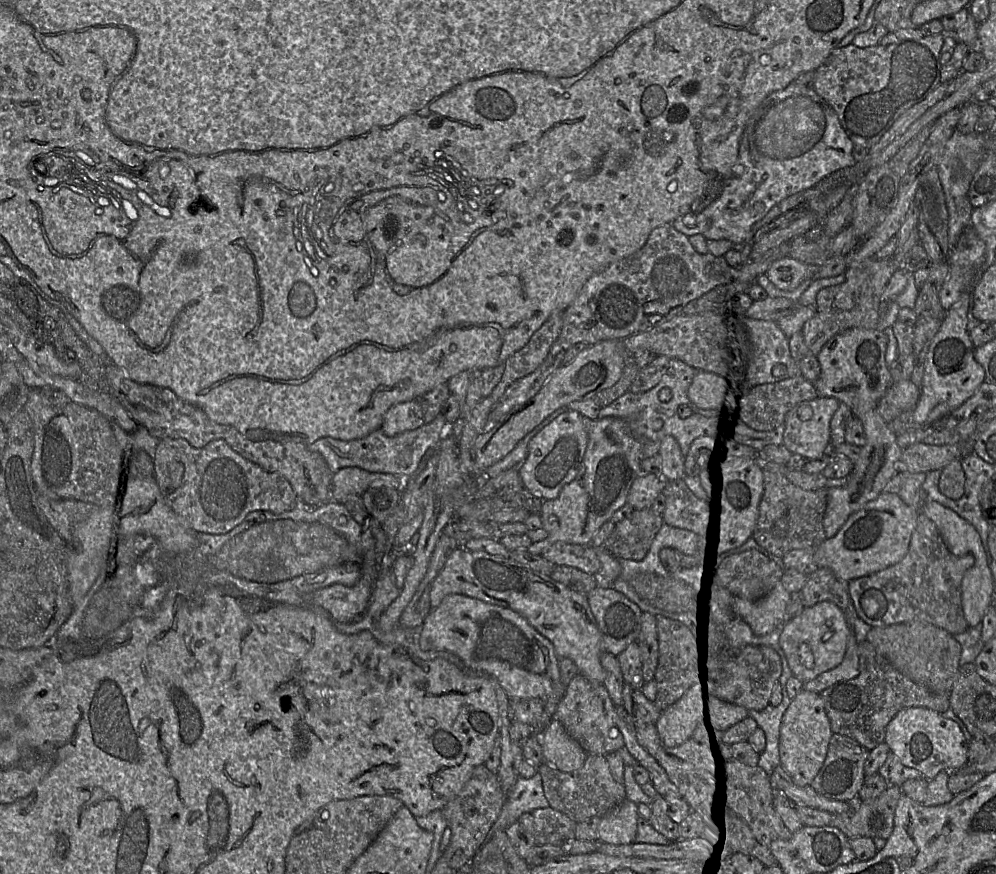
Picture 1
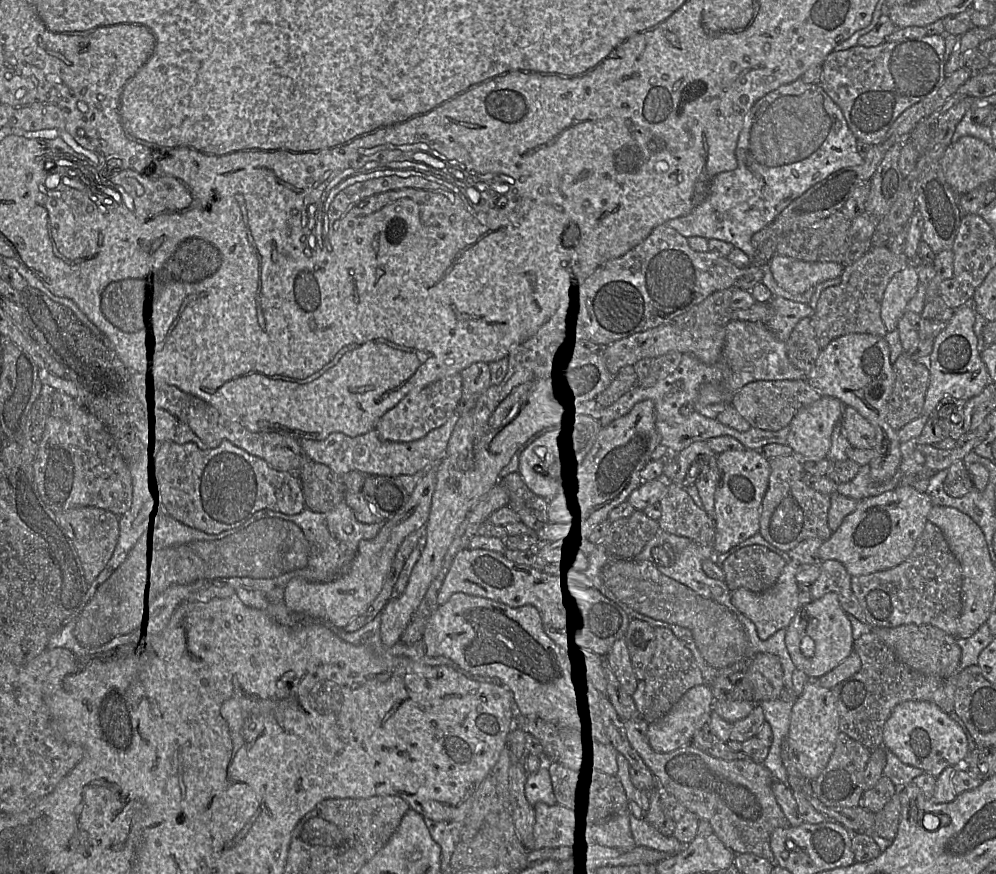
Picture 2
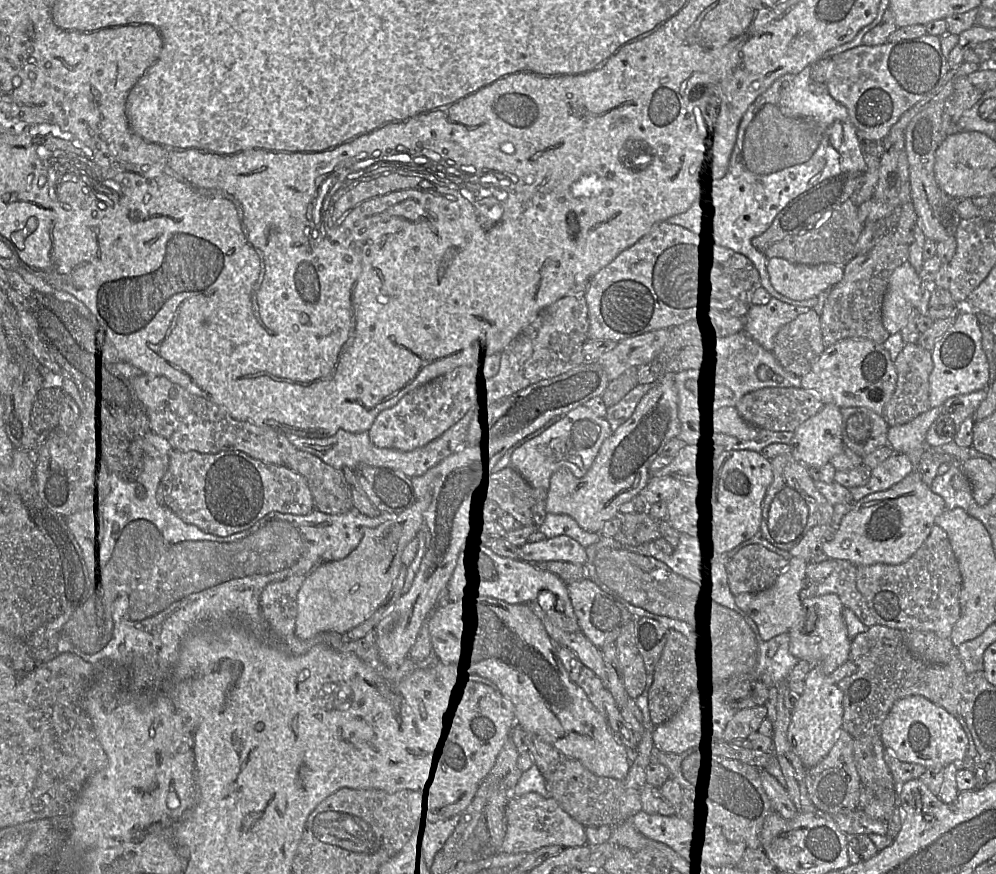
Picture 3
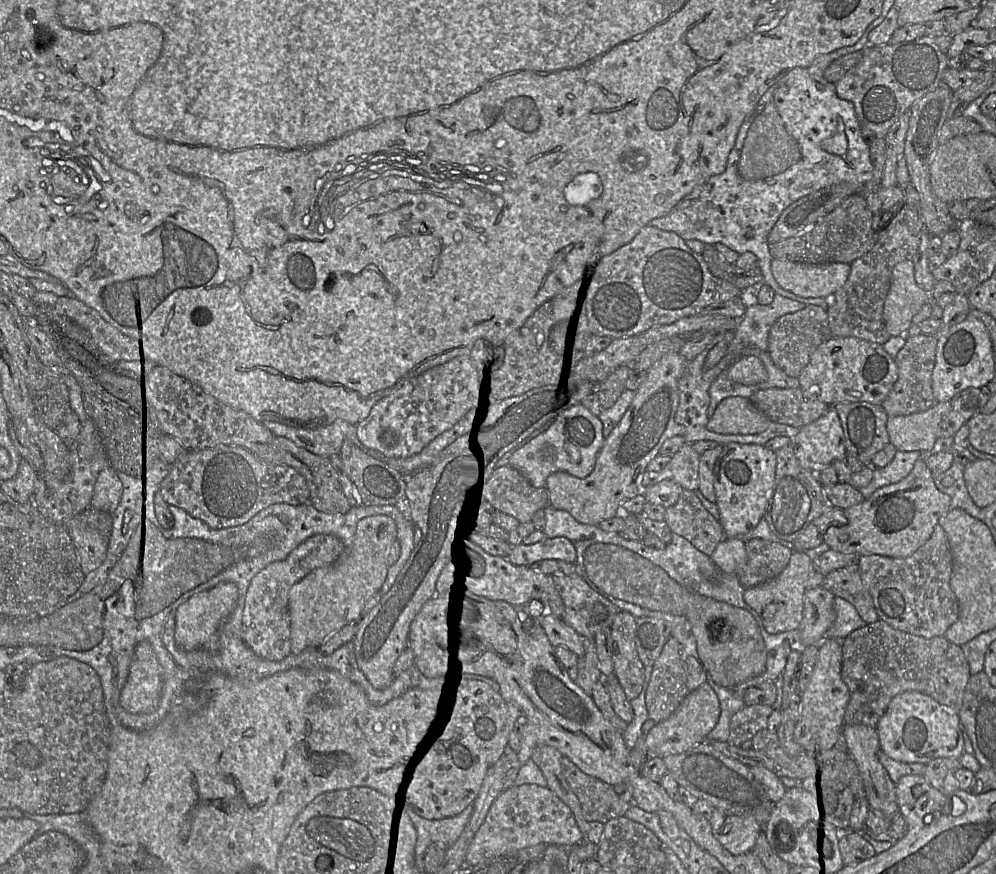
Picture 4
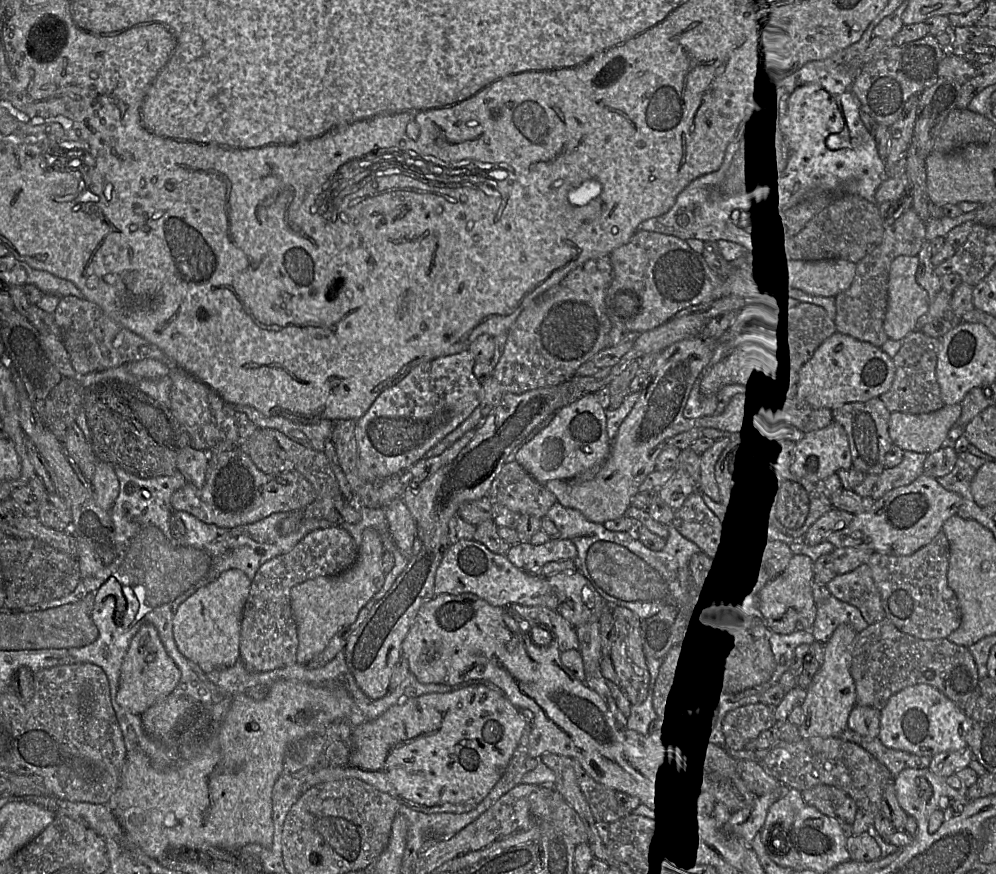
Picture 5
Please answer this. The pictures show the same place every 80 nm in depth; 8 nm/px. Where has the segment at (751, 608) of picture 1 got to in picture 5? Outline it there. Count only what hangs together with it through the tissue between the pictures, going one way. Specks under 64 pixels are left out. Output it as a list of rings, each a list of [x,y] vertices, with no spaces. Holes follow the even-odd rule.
[[[792,555],[776,578],[770,579],[756,599],[756,607],[764,625],[772,632],[788,635],[813,627],[817,606],[812,596],[813,561],[806,555]]]

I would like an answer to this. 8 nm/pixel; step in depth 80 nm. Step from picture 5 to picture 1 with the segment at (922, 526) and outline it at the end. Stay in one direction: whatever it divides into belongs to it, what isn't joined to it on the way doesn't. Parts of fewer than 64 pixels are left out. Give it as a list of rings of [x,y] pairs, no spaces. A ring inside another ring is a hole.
[[[882,491],[876,499],[866,503],[862,509],[850,515],[833,537],[826,538],[814,550],[813,560],[819,568],[829,568],[838,579],[847,583],[852,579],[890,567],[901,561],[906,555],[919,512],[920,510],[904,503],[897,494]]]

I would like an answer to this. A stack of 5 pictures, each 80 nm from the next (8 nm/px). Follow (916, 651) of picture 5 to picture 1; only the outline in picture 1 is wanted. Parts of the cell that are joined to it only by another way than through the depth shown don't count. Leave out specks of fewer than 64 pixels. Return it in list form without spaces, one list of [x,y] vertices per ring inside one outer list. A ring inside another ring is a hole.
[[[868,640],[858,643],[858,656],[860,672],[856,677],[819,693],[833,733],[848,736],[870,751],[884,741],[888,723],[901,709],[926,707],[943,713],[950,708],[949,693],[935,693],[915,683],[893,667]]]

